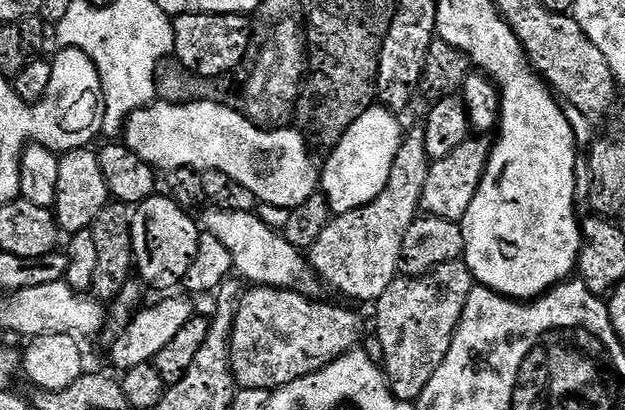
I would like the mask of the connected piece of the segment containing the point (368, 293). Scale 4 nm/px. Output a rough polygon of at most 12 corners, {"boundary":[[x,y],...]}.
{"boundary":[[410,128],[385,189],[329,219],[310,270],[374,304],[397,278],[432,162]]}

